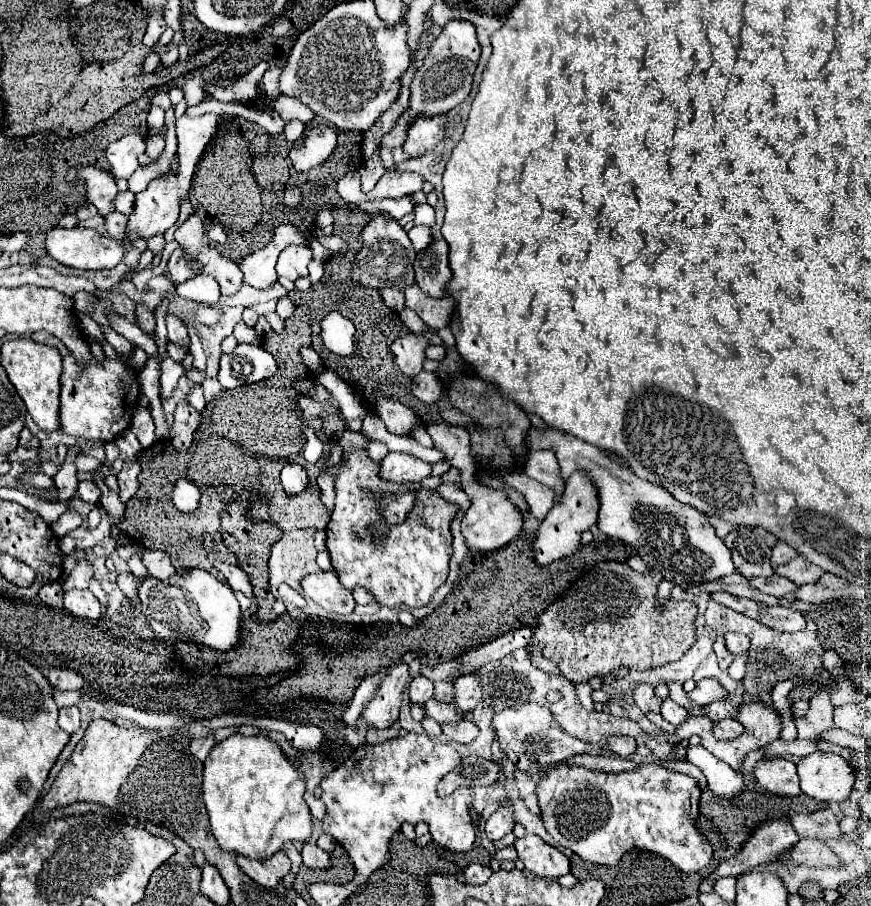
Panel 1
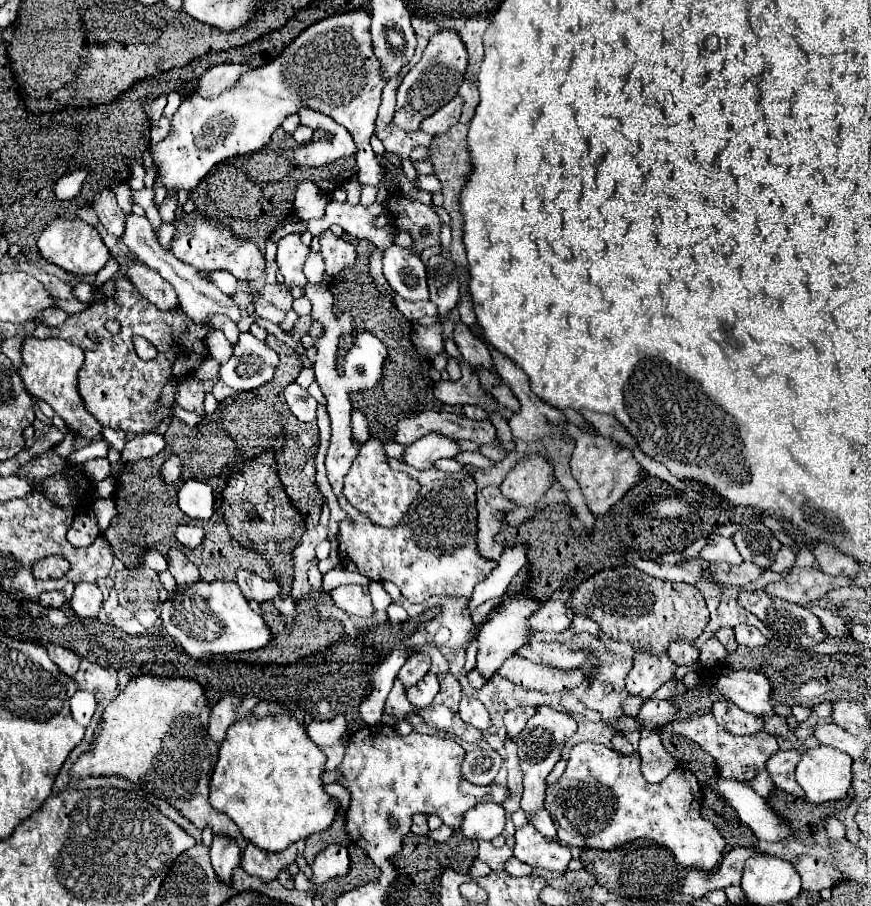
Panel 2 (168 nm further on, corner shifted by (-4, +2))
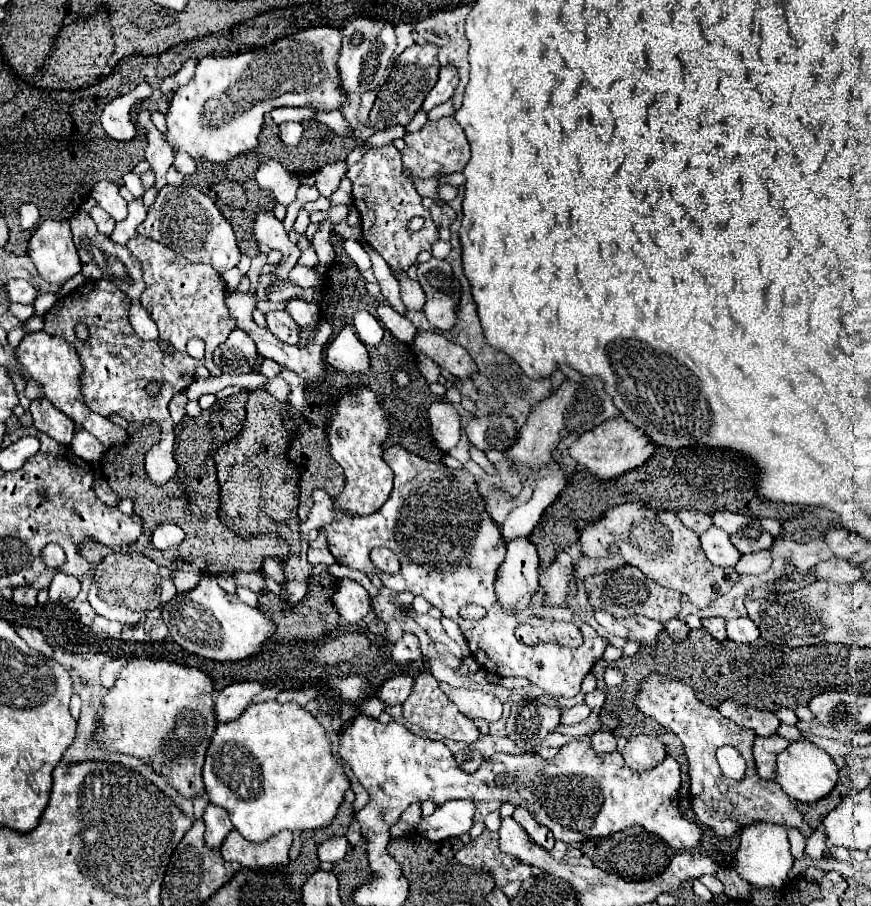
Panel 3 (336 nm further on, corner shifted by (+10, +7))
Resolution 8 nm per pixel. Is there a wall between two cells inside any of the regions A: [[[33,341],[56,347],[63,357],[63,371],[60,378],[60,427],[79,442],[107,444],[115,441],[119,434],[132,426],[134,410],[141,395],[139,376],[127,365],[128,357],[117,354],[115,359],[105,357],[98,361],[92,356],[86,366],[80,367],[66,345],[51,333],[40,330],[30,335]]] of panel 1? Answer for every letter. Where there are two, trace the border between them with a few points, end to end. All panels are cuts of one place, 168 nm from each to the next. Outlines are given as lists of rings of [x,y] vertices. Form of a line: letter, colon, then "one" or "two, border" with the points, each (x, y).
A: one

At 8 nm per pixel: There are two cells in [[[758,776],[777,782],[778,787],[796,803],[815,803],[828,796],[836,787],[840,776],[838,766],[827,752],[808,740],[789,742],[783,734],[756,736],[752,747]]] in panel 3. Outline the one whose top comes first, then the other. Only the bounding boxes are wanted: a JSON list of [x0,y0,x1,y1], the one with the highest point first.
[[752,733,789,781],[774,740,840,803]]

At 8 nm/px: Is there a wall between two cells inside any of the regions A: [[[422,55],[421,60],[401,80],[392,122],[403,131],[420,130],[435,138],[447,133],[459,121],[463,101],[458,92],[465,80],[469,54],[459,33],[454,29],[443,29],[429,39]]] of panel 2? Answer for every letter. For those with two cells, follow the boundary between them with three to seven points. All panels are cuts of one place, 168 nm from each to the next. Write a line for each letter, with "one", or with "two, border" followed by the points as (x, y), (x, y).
A: two, border (457, 93), (435, 112), (425, 117), (418, 124), (419, 129)

